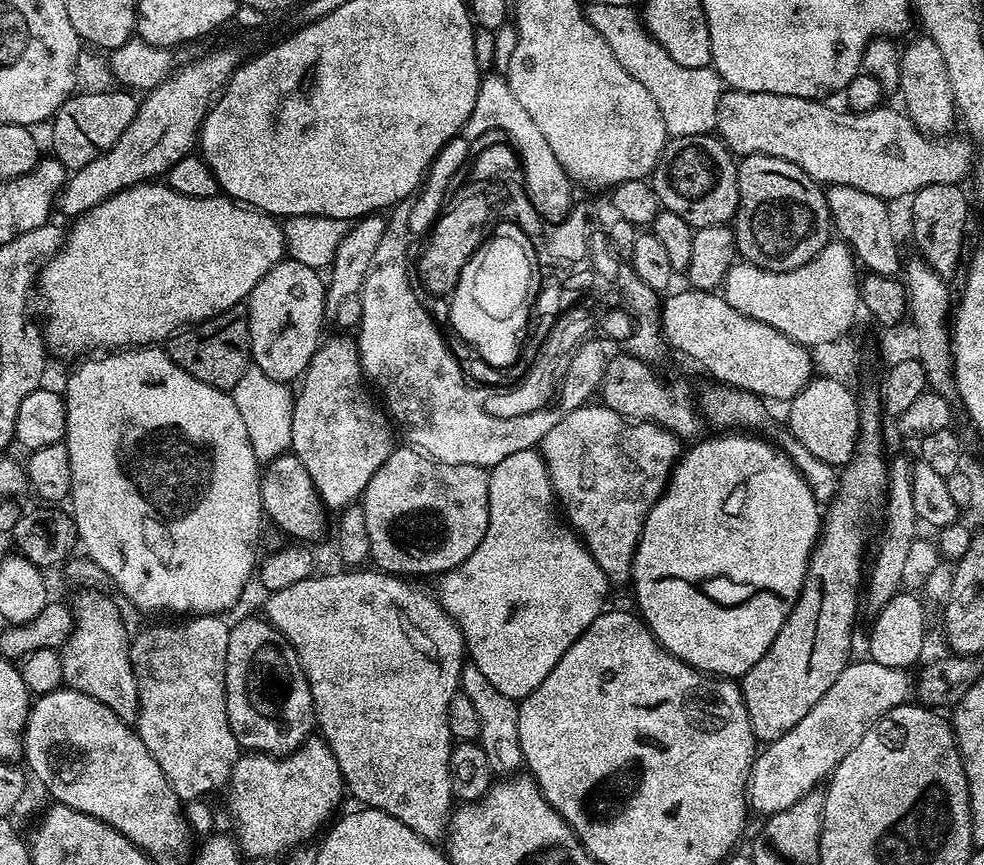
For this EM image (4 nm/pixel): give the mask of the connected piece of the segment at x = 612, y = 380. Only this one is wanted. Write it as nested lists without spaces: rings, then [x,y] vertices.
[[[619,354],[607,361],[602,385],[602,403],[604,407],[622,414],[627,420],[645,420],[648,424],[657,424],[681,438],[695,437],[702,425],[702,416],[694,403],[694,392],[682,381],[667,384],[653,365],[647,360],[639,360],[627,354]]]

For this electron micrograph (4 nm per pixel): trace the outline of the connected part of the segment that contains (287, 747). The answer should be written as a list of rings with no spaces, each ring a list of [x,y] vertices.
[[[259,615],[233,623],[226,646],[226,710],[230,730],[248,752],[283,758],[313,735],[316,711],[296,651],[278,629]]]

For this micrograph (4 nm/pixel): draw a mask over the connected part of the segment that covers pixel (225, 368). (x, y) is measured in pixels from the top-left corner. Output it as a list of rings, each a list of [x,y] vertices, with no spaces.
[[[237,306],[220,312],[201,324],[185,327],[171,337],[166,351],[175,364],[182,366],[182,370],[186,370],[188,374],[194,374],[198,382],[230,390],[252,364],[247,307]]]

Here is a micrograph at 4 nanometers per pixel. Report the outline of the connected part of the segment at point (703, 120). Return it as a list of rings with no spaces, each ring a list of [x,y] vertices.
[[[598,2],[587,5],[588,21],[606,42],[610,42],[610,50],[614,50],[614,58],[622,62],[626,74],[638,78],[642,86],[654,98],[658,110],[662,110],[662,122],[666,126],[669,137],[707,136],[716,126],[716,105],[722,95],[722,81],[716,69],[691,68],[678,66],[666,50],[644,28],[639,11],[634,10],[631,3],[626,6],[602,6]]]

